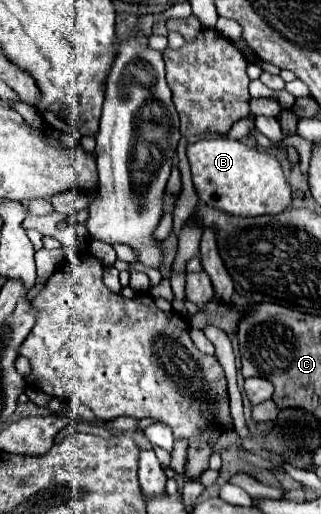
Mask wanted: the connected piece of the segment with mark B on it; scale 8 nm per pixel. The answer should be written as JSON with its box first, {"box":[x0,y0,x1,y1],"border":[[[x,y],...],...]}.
{"box":[187,139,291,215],"border":[[[201,139],[187,145],[187,159],[197,197],[209,207],[233,215],[269,215],[281,213],[291,205],[291,189],[271,153],[249,149],[231,139]]]}

